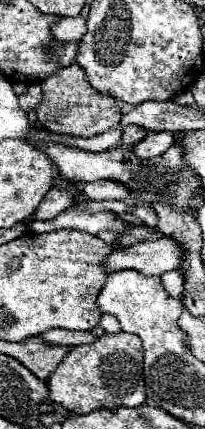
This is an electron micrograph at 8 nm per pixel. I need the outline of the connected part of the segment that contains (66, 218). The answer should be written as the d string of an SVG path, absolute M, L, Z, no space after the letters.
M76 205L62 211L52 221L32 221L28 225L28 229L34 233L50 233L50 231L58 231L64 227L86 231L92 235L98 235L98 231L102 229L110 229L116 233L126 231L126 223L122 223L114 213L84 213L84 211L78 211Z

